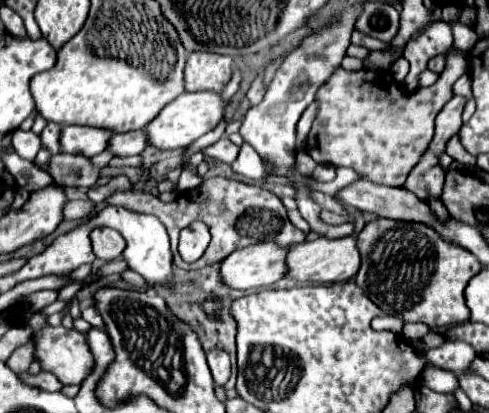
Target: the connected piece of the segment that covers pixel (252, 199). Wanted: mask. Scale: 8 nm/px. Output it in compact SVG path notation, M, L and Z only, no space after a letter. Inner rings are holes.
M221 176L207 178L197 188L191 188L187 192L179 192L179 196L167 204L161 202L155 194L145 192L141 188L117 190L105 202L117 204L117 206L127 206L129 210L137 210L137 212L155 214L165 224L165 228L169 232L171 250L173 250L173 264L183 270L197 270L197 268L221 262L233 250L239 250L239 248L245 248L245 246L251 246L257 242L265 242L265 240L275 240L281 246L287 246L291 242L293 244L305 242L305 232L301 232L299 228L295 228L291 224L291 220L287 218L285 206L281 204L281 200L277 196L273 196L269 190L263 190L261 186L231 180L231 178L221 178ZM193 220L203 220L209 226L211 244L197 262L187 264L181 260L181 256L177 252L177 238L179 238L179 232L185 226L189 226Z

